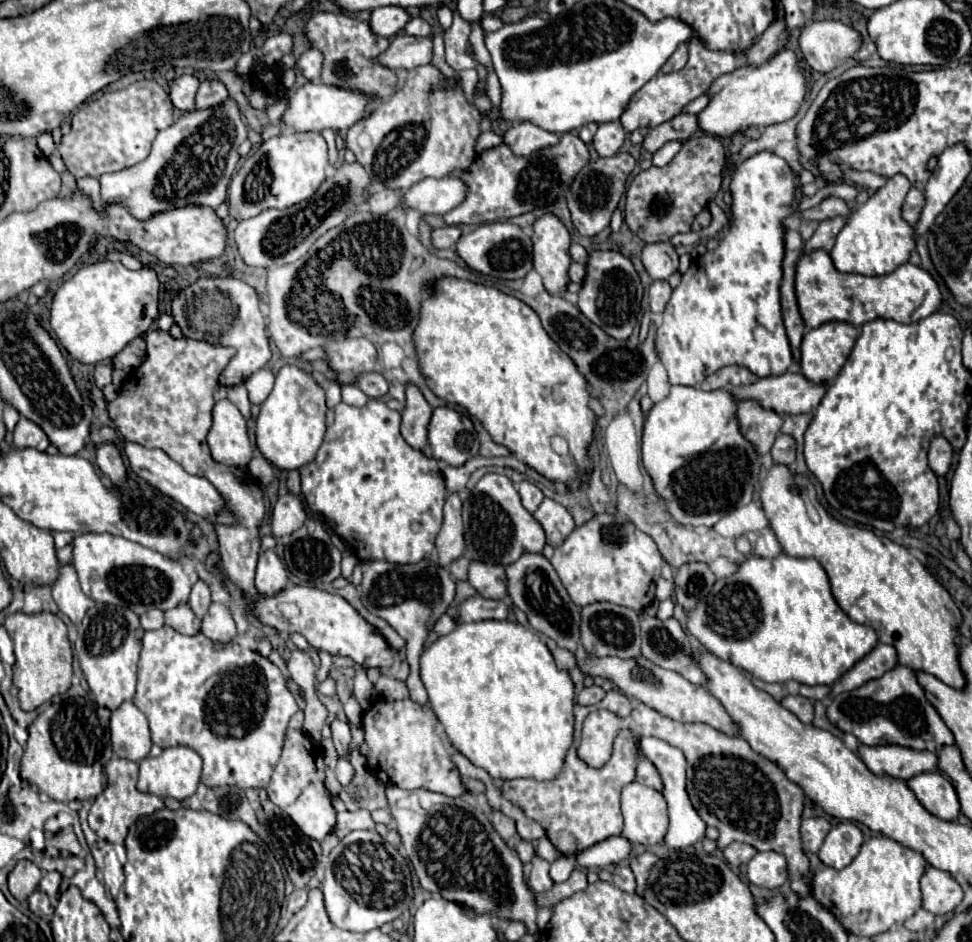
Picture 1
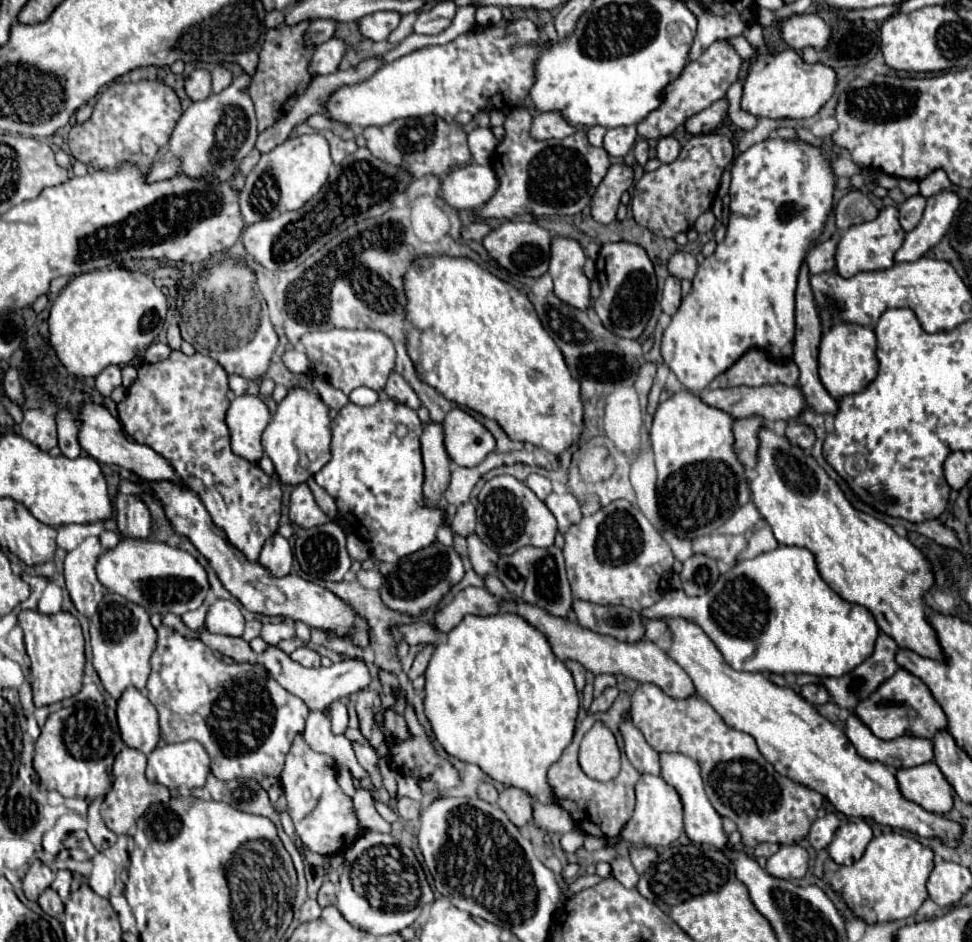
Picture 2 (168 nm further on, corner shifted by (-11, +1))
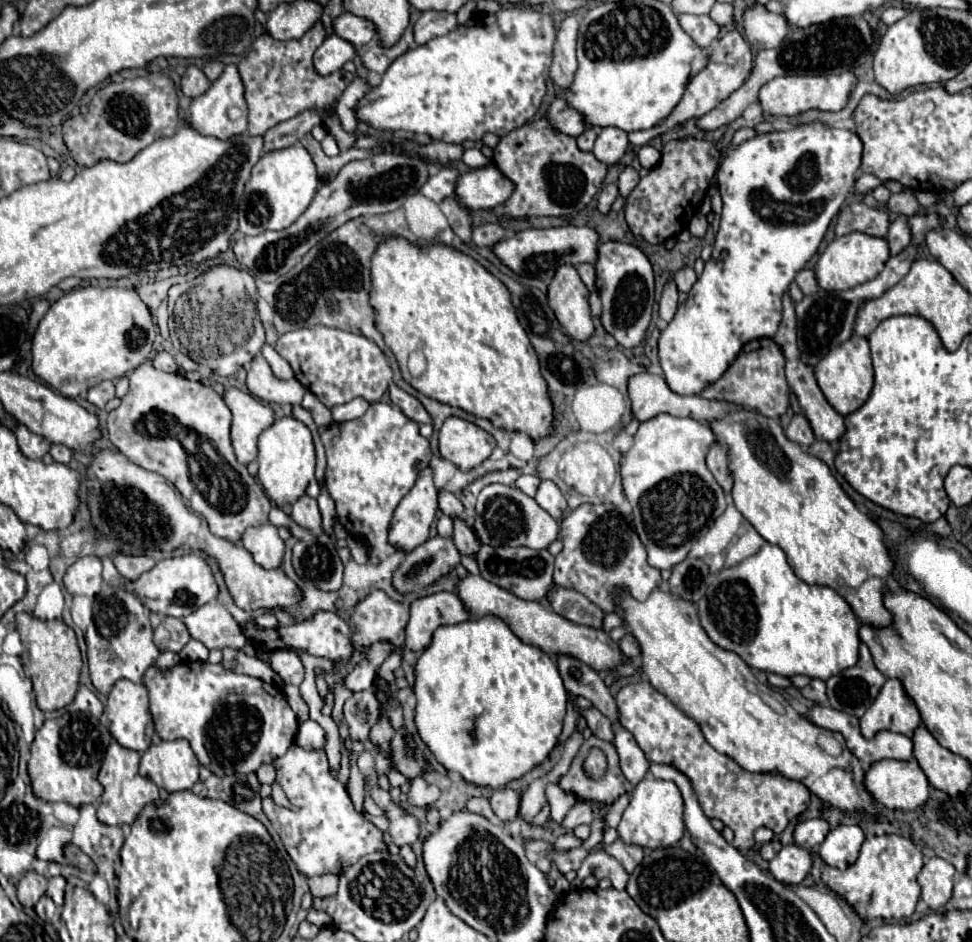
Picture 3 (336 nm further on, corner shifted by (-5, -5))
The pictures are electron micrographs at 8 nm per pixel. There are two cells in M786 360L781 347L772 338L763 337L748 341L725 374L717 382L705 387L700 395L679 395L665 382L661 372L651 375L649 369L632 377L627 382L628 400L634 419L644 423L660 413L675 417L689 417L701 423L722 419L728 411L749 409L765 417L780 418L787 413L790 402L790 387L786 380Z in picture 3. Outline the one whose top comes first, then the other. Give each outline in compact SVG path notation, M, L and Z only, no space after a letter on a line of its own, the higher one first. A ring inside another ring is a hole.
M763 337L748 341L725 374L717 382L705 387L700 396L704 399L733 403L765 417L780 418L787 413L790 387L786 380L786 360L781 347L772 338Z
M647 369L632 377L627 382L628 400L631 401L631 411L633 411L634 419L639 423L644 423L649 419L653 419L660 413L673 415L675 417L689 417L701 423L712 421L712 419L722 419L728 411L739 409L738 405L733 403L704 399L700 395L679 395L665 382L665 378L661 372L658 375L651 375L651 370Z

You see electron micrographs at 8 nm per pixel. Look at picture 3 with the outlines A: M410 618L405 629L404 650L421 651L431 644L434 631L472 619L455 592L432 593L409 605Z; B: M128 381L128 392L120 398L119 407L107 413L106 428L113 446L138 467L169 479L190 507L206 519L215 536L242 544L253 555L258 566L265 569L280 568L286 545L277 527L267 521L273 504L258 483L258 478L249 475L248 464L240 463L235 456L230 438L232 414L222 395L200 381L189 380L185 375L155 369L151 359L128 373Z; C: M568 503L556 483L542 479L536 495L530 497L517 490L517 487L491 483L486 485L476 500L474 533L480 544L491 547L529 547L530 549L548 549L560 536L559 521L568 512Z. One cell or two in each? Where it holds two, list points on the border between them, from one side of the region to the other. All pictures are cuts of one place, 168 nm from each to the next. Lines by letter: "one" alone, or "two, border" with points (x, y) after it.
A: one
B: two, border (267, 522), (249, 526), (240, 536), (239, 542)
C: two, border (534, 497), (545, 509), (558, 521)

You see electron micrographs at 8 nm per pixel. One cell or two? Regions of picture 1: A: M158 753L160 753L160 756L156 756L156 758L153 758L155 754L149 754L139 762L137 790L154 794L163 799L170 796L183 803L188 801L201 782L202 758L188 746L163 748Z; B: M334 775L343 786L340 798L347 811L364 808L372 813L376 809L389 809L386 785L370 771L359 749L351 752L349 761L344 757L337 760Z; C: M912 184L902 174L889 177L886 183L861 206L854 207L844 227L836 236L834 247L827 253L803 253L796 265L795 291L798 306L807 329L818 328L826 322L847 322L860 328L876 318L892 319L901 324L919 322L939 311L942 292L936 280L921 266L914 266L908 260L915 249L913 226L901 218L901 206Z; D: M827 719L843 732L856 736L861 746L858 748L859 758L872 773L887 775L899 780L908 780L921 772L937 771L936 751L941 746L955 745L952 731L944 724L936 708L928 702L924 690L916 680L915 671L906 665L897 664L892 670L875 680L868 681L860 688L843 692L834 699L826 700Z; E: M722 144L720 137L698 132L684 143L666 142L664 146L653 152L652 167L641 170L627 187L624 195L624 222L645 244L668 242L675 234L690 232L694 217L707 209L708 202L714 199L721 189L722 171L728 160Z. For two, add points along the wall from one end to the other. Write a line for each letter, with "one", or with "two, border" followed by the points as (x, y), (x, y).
A: one
B: two, border (349, 761), (354, 769), (354, 776), (343, 788)
C: two, border (829, 253), (837, 271), (863, 275), (889, 273), (907, 261)
D: two, border (861, 744), (897, 743), (905, 747), (927, 749), (935, 753)
E: two, border (682, 143), (670, 161), (660, 166), (653, 165)

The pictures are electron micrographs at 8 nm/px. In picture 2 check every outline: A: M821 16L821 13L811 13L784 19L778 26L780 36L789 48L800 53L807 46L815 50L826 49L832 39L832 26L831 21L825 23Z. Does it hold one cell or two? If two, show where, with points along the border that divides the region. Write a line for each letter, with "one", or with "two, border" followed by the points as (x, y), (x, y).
A: one

